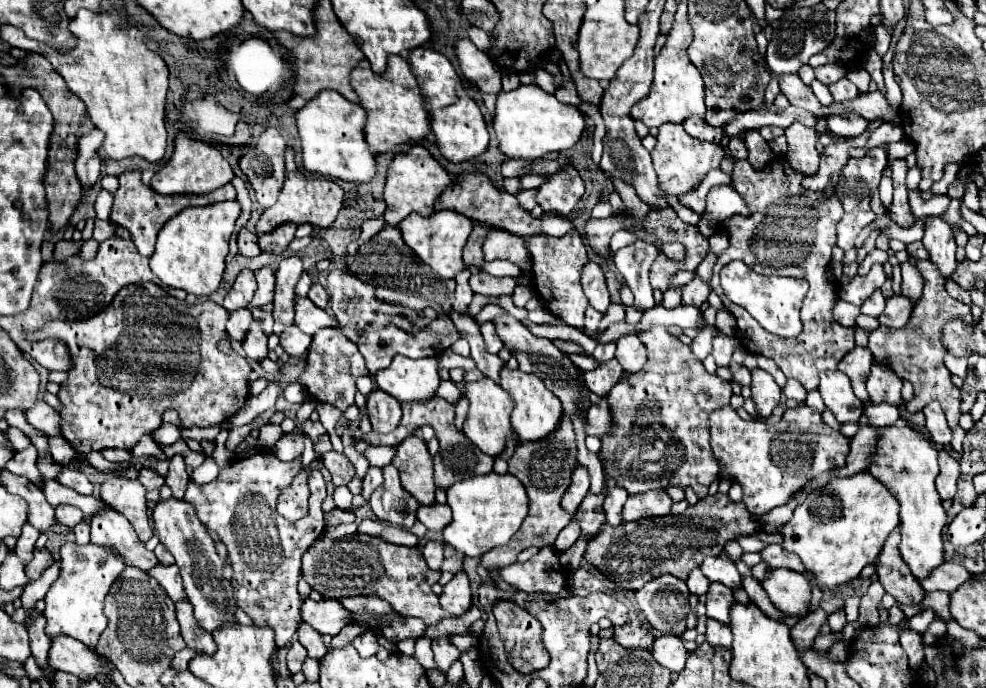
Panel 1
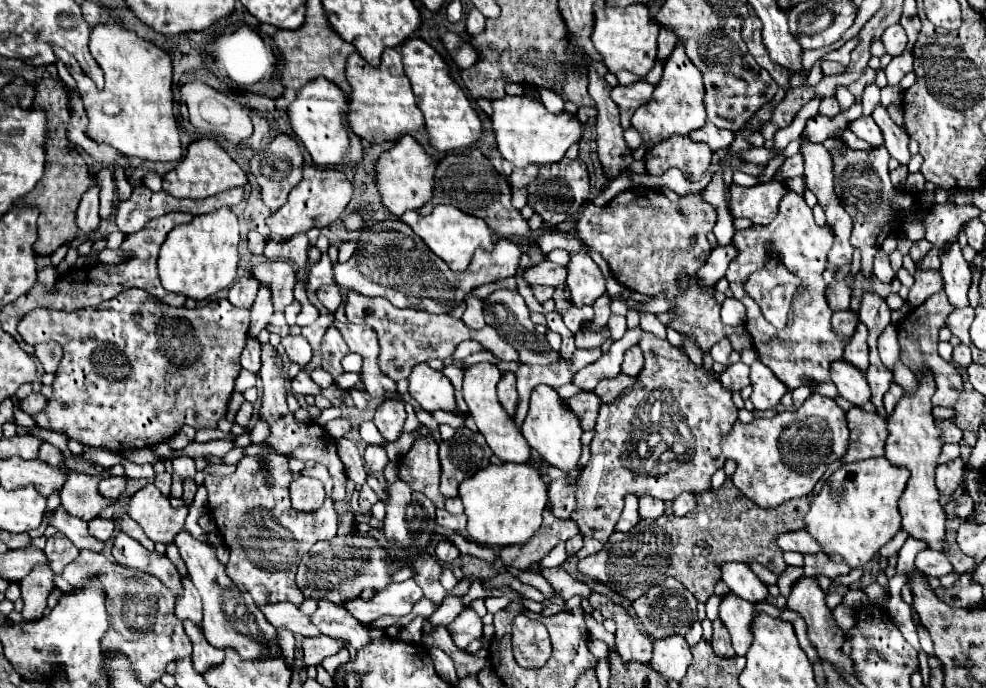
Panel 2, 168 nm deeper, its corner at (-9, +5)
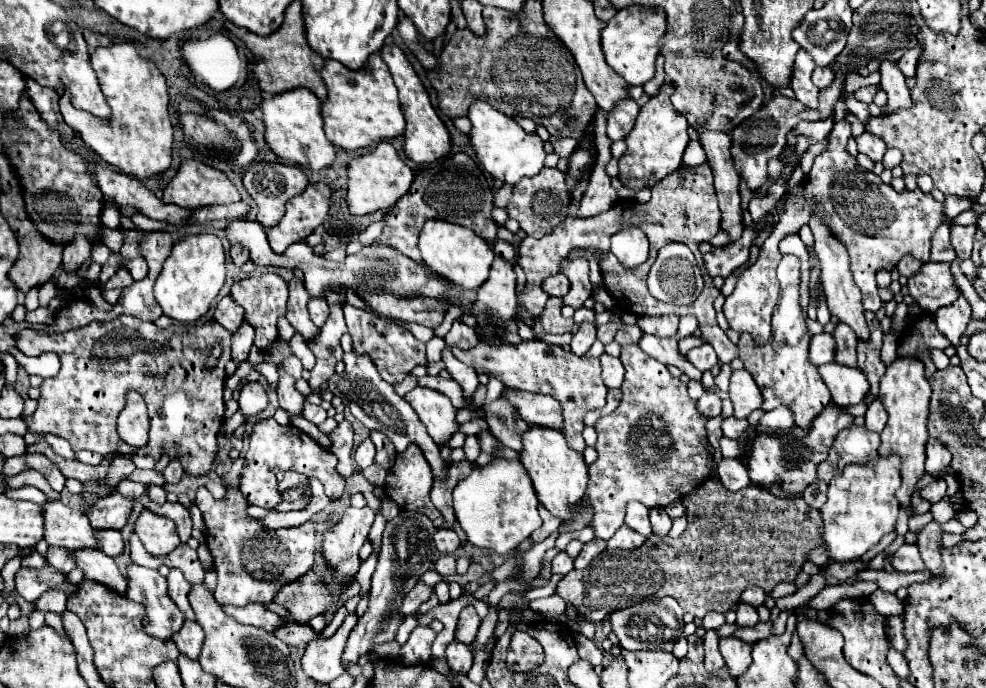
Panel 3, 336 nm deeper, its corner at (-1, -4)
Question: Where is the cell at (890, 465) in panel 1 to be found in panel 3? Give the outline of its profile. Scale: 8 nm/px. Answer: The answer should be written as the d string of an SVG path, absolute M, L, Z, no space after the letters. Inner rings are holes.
M897 358L893 360L883 378L881 378L881 390L879 400L883 402L889 420L885 430L881 432L881 456L899 454L901 458L901 488L897 490L897 500L901 506L905 506L911 512L911 494L915 490L917 480L925 474L925 442L927 442L927 414L929 414L929 398L931 398L931 386L925 378L923 362L917 358Z

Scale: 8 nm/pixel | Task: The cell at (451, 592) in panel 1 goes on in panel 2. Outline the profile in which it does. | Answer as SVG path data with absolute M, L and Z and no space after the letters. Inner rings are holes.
M449 595L449 597L445 597L445 601L439 605L439 609L437 609L429 619L431 619L431 623L435 623L435 625L447 627L463 609L465 609L465 605L463 605L463 595Z

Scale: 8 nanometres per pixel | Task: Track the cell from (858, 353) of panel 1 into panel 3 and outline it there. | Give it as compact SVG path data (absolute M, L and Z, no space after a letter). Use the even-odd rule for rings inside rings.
M837 324L837 328L833 330L833 338L835 338L835 362L845 364L845 366L857 366L857 336L855 332L851 332L851 328L847 324Z

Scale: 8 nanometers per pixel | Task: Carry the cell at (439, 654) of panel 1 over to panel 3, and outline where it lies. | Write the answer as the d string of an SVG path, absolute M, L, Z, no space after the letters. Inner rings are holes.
M465 606L459 616L459 622L457 622L455 640L463 642L463 644L471 644L477 636L479 626L481 626L481 616L475 612L473 606Z

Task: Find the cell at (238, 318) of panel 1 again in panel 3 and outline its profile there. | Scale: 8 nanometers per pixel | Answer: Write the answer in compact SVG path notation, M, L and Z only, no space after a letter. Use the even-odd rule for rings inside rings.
M251 382L241 390L239 410L245 416L257 416L259 412L263 412L267 408L267 404L269 404L267 392L263 390L263 386L259 382Z

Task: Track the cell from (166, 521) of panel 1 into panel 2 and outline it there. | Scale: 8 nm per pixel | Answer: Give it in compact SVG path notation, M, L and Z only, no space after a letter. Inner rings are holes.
M187 529L179 531L173 539L173 543L179 547L179 553L183 561L187 563L189 577L193 585L197 587L201 599L203 599L203 621L201 629L207 637L207 641L215 647L233 647L243 655L243 659L257 659L261 655L277 655L281 649L275 641L275 627L267 623L265 615L259 611L259 607L253 603L253 597L245 591L241 591L231 577L225 571L225 565L217 559L215 549L195 539Z

